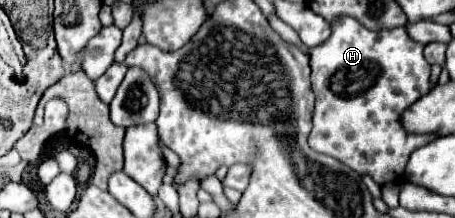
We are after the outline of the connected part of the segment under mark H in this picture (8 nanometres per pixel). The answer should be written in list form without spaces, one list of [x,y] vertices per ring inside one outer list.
[[[340,18],[332,24],[330,38],[310,50],[310,68],[312,90],[316,94],[310,148],[340,160],[342,164],[356,170],[360,176],[370,176],[380,186],[404,180],[404,168],[412,150],[424,146],[424,142],[432,142],[438,138],[436,134],[408,138],[408,132],[400,124],[402,112],[412,106],[414,100],[432,90],[430,64],[422,56],[422,44],[410,40],[404,26],[372,32],[360,22],[354,22],[354,18]]]

